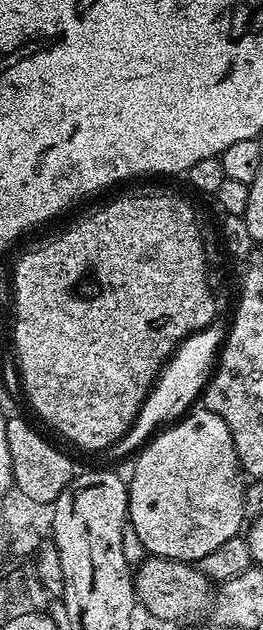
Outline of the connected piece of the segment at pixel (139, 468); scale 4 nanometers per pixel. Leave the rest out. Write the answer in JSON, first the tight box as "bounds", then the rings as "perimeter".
{"bounds":[127,409,246,563],"perimeter":[[[197,409],[197,413],[189,412],[183,419],[157,432],[139,450],[140,458],[132,469],[132,481],[130,477],[127,482],[128,521],[145,545],[146,553],[189,563],[199,563],[202,555],[210,555],[210,551],[226,543],[226,539],[237,536],[246,521],[242,507],[246,481],[234,451],[234,439],[230,439],[230,427],[209,409]]]}

